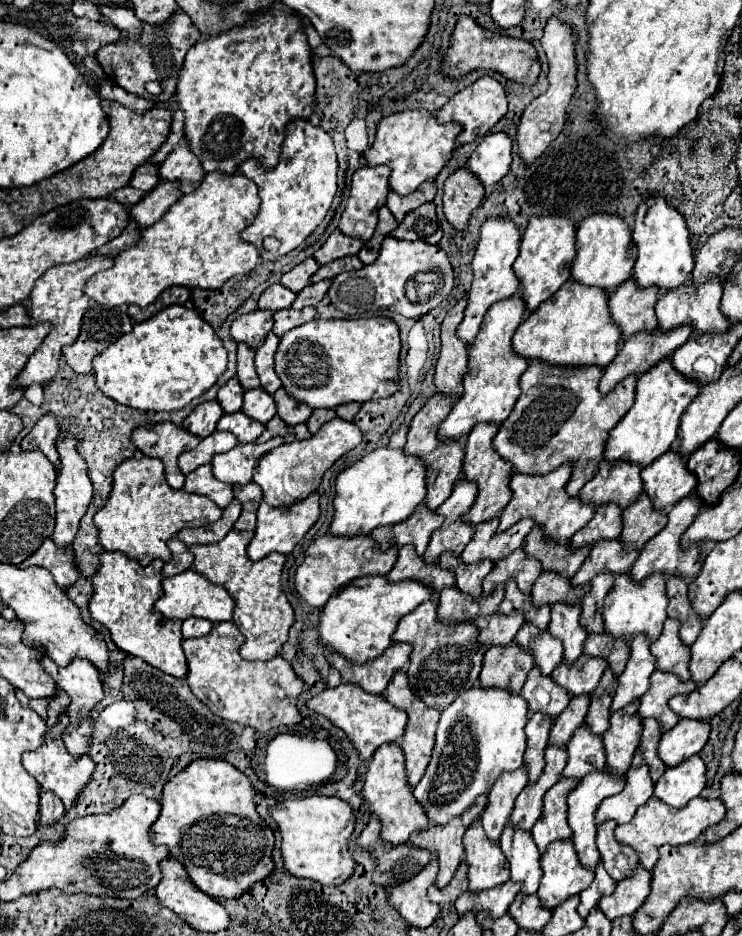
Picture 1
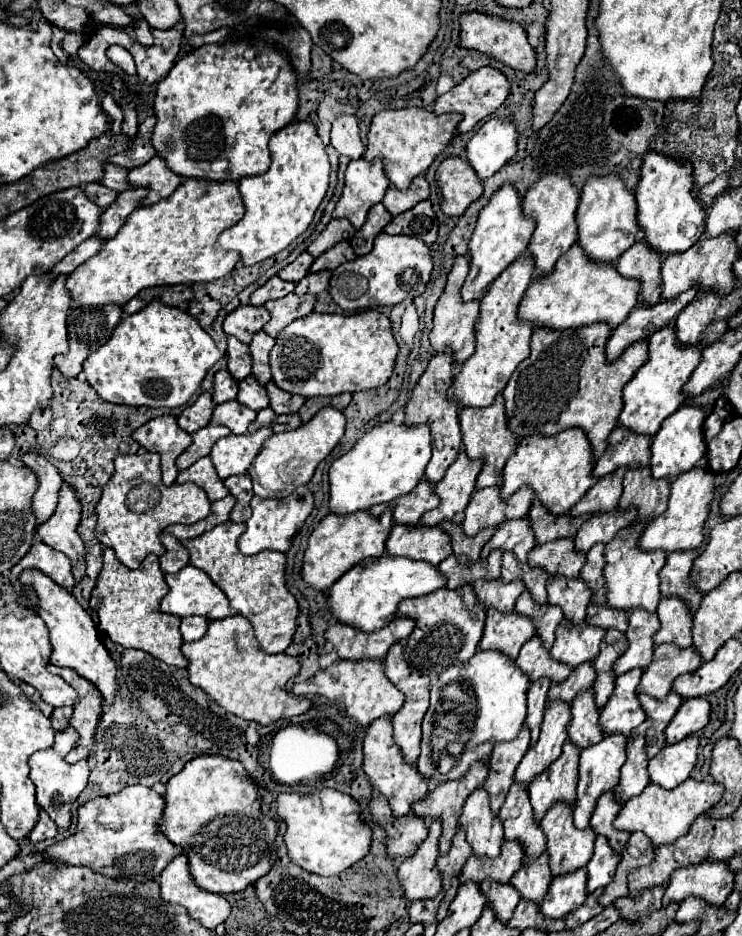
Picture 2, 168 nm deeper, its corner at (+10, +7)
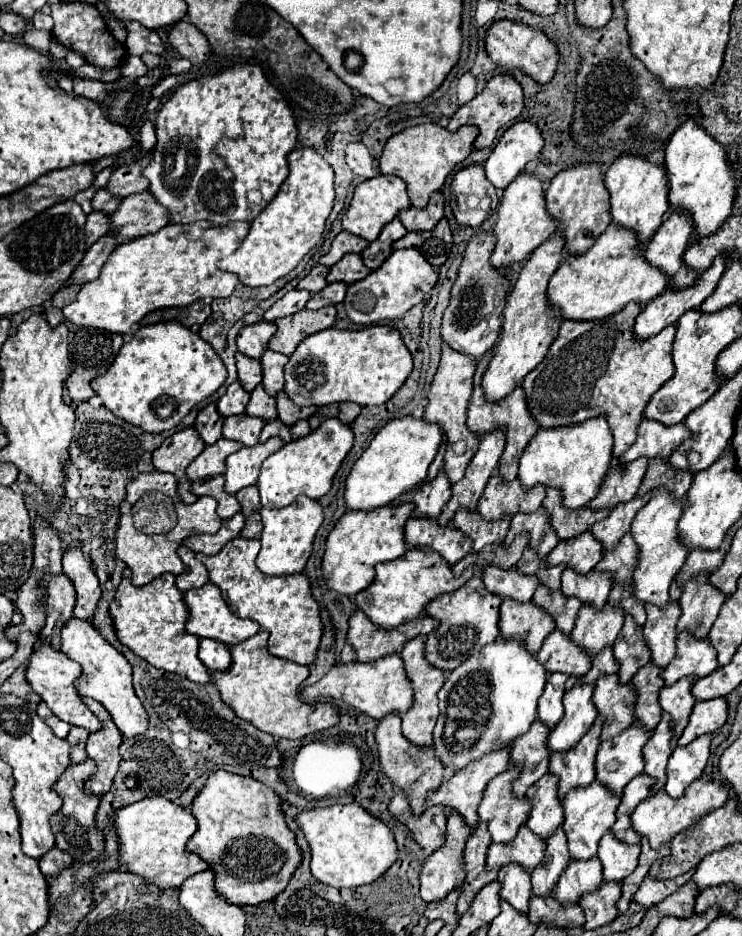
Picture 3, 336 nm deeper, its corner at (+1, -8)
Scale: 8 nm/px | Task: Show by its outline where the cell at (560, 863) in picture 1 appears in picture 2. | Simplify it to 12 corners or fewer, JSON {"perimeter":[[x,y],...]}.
{"perimeter":[[574,803],[552,805],[540,821],[552,875],[584,867],[596,833],[574,827]]}

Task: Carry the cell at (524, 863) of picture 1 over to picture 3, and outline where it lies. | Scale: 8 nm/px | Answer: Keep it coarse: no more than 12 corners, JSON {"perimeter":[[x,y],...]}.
{"perimeter":[[545,774],[525,794],[525,826],[547,840],[563,820],[557,778]]}

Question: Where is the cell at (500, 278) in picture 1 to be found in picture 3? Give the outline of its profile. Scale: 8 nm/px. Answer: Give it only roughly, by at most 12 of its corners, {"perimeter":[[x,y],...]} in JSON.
{"perimeter":[[523,172],[497,206],[491,266],[527,260],[557,230]]}

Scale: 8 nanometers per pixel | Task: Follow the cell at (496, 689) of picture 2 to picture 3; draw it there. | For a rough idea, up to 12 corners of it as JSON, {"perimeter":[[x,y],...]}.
{"perimeter":[[497,638],[439,690],[437,758],[459,772],[537,720],[545,668]]}

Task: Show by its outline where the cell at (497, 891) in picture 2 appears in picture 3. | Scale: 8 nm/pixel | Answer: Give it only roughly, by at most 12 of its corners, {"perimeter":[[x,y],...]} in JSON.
{"perimeter":[[511,864],[499,870],[499,896],[529,912],[529,872]]}

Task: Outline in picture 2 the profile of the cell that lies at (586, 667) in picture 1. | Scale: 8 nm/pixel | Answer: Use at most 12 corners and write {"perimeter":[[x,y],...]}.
{"perimeter":[[564,619],[550,653],[574,669],[598,655],[604,629]]}

